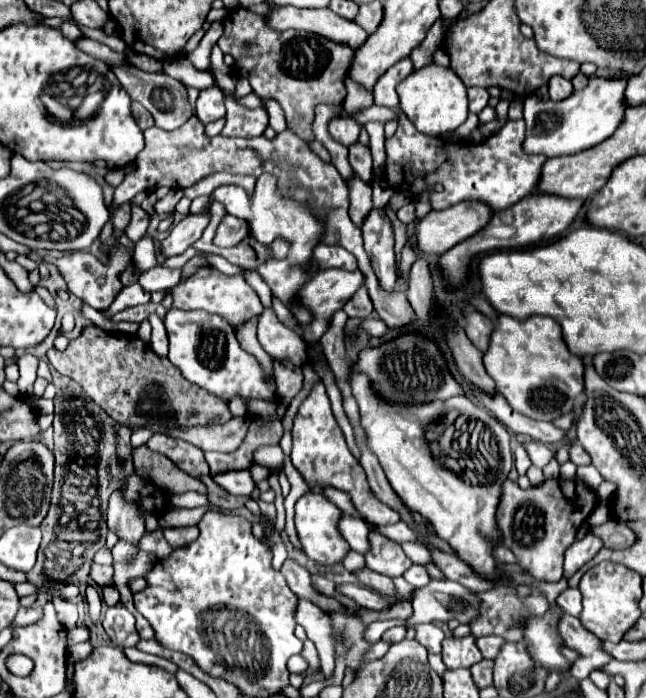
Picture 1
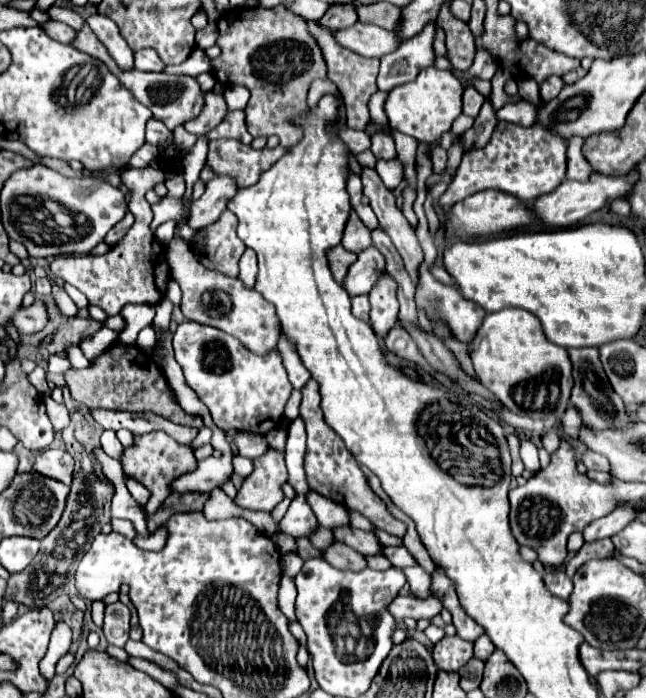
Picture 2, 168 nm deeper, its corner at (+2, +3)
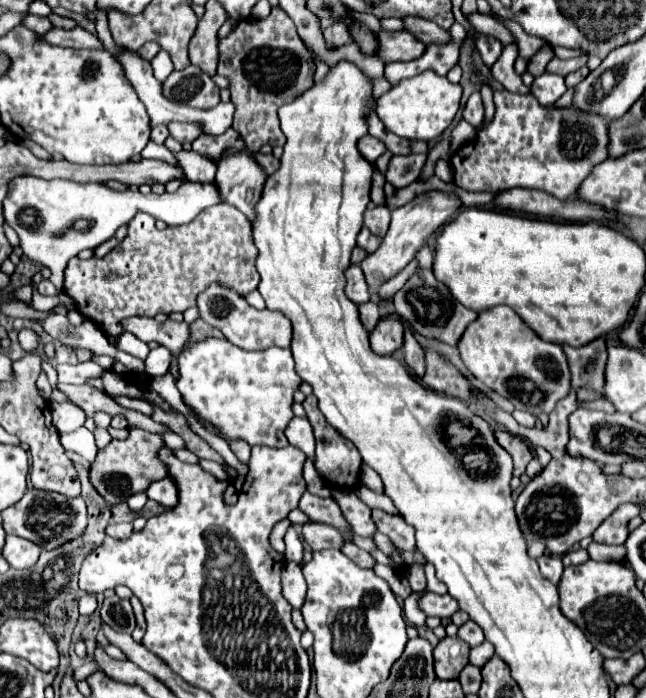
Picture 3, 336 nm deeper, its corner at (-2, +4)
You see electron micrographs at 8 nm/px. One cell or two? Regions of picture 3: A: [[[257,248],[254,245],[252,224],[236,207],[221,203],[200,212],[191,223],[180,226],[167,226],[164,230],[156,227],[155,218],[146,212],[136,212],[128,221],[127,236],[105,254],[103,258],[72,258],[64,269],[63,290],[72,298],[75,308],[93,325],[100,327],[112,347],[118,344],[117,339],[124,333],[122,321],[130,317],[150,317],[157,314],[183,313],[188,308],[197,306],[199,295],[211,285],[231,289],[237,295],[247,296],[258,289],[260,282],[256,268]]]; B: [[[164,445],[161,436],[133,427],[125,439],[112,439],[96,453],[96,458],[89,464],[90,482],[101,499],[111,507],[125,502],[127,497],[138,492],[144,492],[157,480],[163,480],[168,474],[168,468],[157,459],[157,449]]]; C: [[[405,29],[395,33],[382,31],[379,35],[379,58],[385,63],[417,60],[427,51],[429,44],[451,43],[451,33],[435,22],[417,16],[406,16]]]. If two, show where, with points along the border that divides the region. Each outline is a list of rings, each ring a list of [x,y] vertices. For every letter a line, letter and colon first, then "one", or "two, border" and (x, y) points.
A: one
B: one
C: two, border (405, 29), (416, 35), (426, 45)

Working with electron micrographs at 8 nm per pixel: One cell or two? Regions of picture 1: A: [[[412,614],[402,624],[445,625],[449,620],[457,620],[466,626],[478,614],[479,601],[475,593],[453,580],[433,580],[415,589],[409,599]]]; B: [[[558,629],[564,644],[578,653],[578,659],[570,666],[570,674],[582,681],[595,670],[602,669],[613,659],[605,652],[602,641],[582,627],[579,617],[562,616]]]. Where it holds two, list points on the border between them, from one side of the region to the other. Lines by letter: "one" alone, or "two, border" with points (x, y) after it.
A: one
B: one

